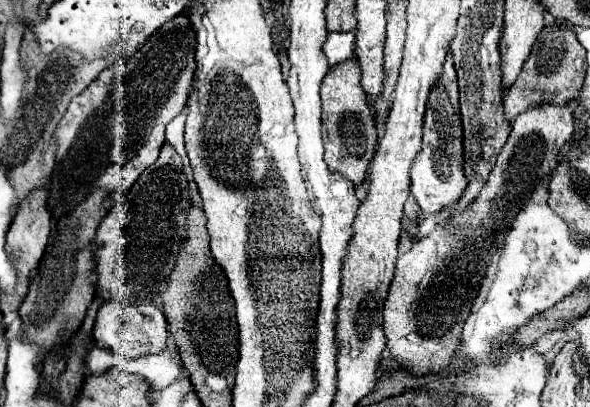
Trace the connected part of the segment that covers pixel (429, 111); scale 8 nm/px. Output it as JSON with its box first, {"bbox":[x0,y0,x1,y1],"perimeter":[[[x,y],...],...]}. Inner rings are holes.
{"bbox":[411,50,465,214],"perimeter":[[[447,50],[443,64],[443,74],[437,78],[433,90],[429,90],[429,100],[423,116],[423,144],[419,154],[411,164],[411,194],[425,214],[435,214],[441,208],[459,200],[465,190],[463,174],[463,134],[459,116],[459,94],[457,94],[457,74],[453,68],[453,56]]]}

